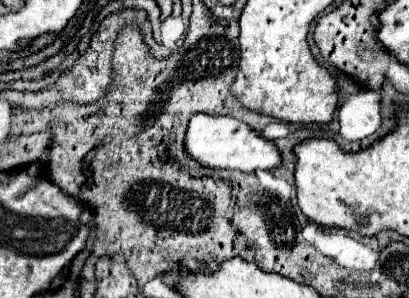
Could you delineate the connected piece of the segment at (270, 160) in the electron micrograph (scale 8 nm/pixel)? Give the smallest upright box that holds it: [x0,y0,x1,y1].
[185,112,281,172]

